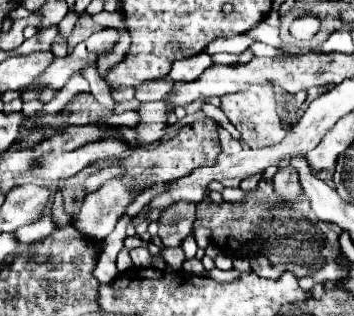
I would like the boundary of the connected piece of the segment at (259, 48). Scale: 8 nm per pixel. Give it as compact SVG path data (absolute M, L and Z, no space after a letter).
M255 42L250 46L254 56L257 57L279 57L283 55L283 52L280 49L273 48L269 45L266 45L262 42Z

